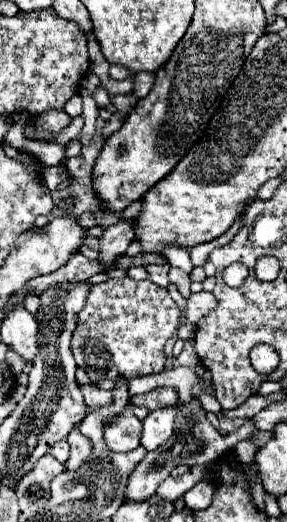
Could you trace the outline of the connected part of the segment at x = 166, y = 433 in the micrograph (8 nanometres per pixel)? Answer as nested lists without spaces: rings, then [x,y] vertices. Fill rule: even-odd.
[[[179,406],[173,408],[163,408],[163,410],[155,410],[151,412],[145,420],[143,420],[143,436],[141,436],[141,446],[151,452],[159,446],[163,446],[169,436],[173,434],[173,420],[179,412]]]

